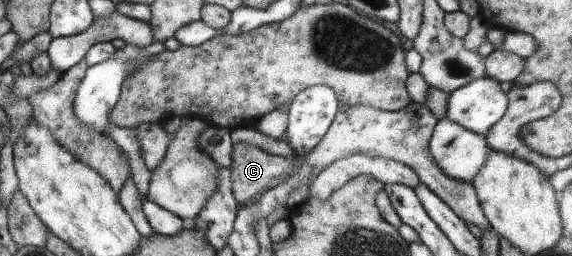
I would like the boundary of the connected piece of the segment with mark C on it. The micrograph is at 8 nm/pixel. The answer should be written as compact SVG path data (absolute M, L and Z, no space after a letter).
M243 141L232 144L231 193L237 204L245 204L257 193L268 191L288 169L296 165L297 157L267 155Z

